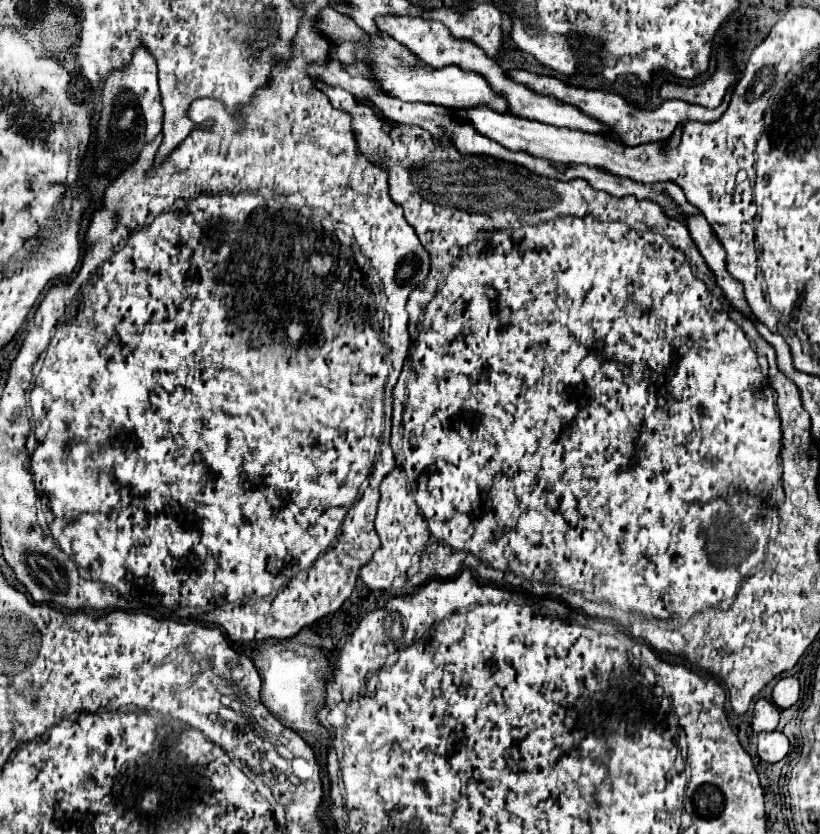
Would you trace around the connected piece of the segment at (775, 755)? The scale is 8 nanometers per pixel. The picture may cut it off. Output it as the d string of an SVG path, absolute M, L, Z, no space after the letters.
M760 732L758 734L758 756L764 762L780 762L790 750L788 738L782 732Z

